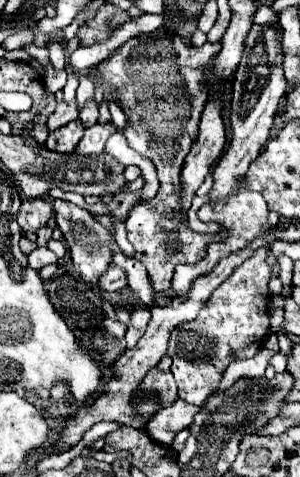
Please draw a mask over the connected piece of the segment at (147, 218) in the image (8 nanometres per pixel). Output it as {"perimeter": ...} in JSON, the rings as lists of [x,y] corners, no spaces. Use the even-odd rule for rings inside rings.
{"perimeter":[[[160,28],[152,34],[142,34],[126,42],[108,60],[96,66],[102,80],[108,82],[120,96],[120,108],[128,116],[126,140],[128,144],[156,164],[160,190],[152,202],[134,206],[126,220],[128,240],[134,246],[134,258],[140,260],[150,274],[156,292],[166,292],[172,284],[174,268],[178,264],[196,264],[204,258],[208,242],[224,238],[224,228],[218,234],[196,234],[180,222],[180,170],[190,152],[200,114],[206,106],[208,94],[202,78],[206,64],[222,50],[222,42],[206,42],[204,46],[186,46],[180,36]]]}

